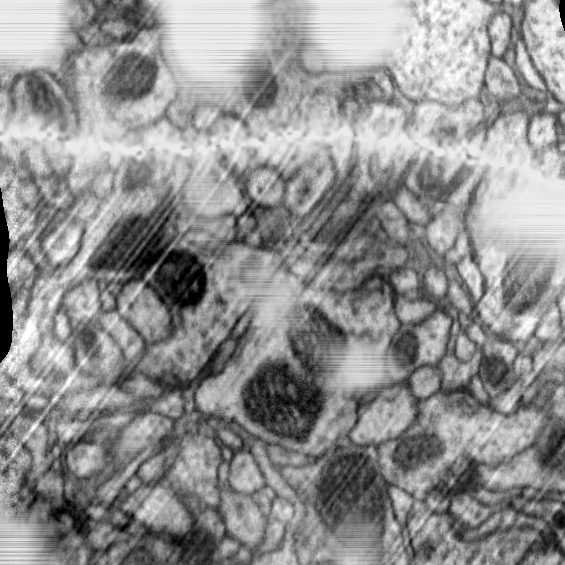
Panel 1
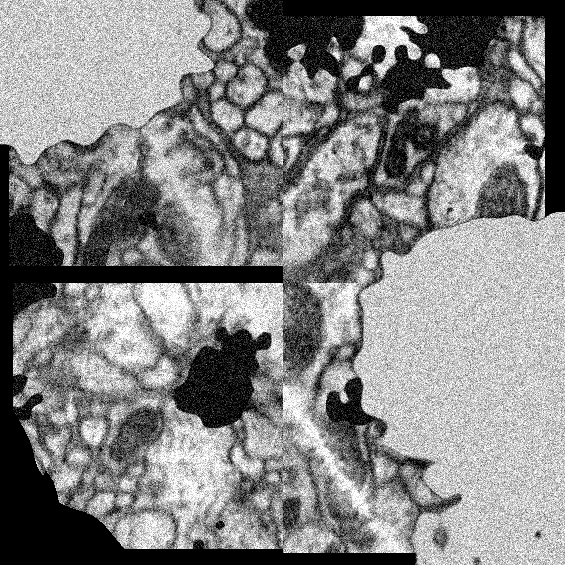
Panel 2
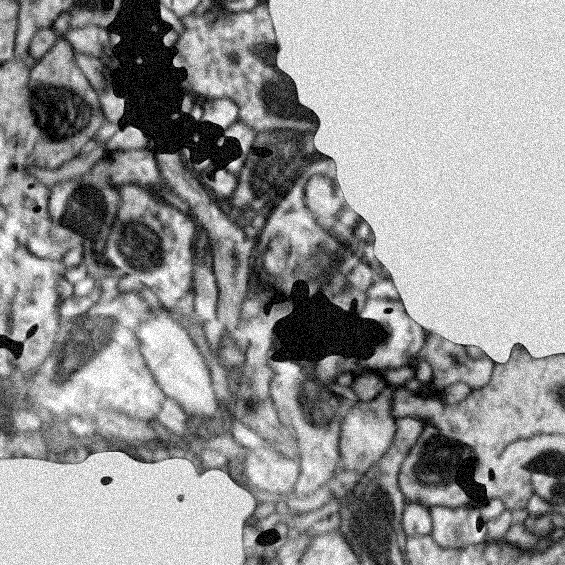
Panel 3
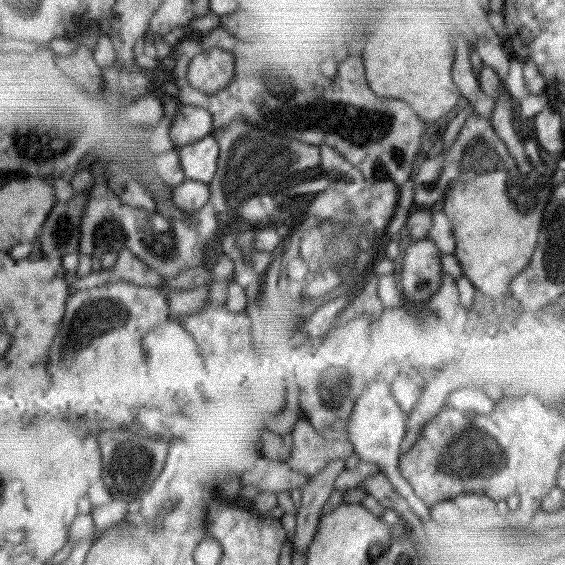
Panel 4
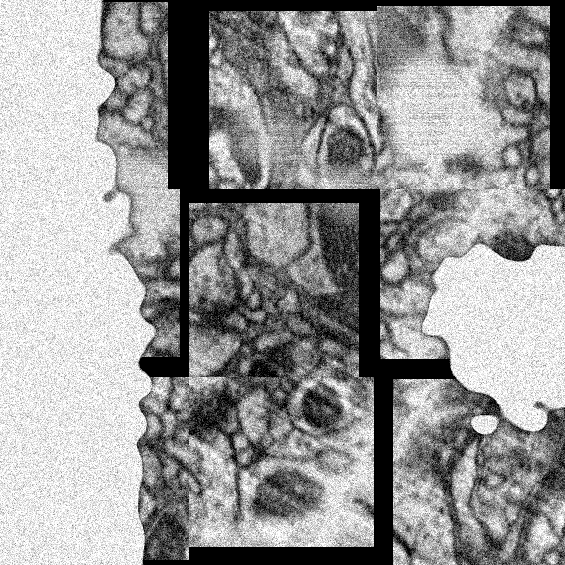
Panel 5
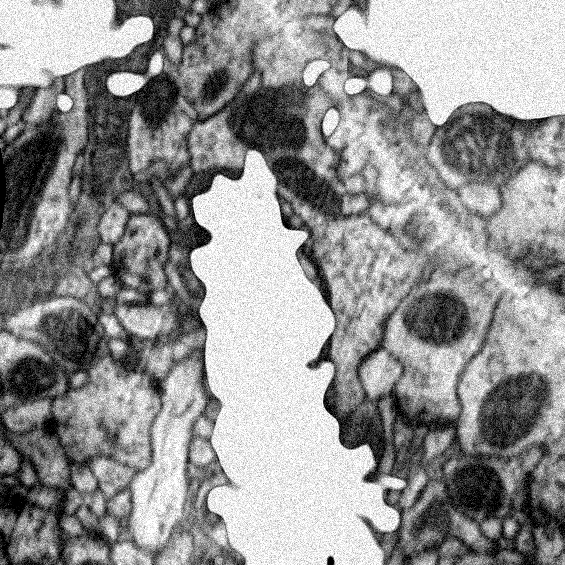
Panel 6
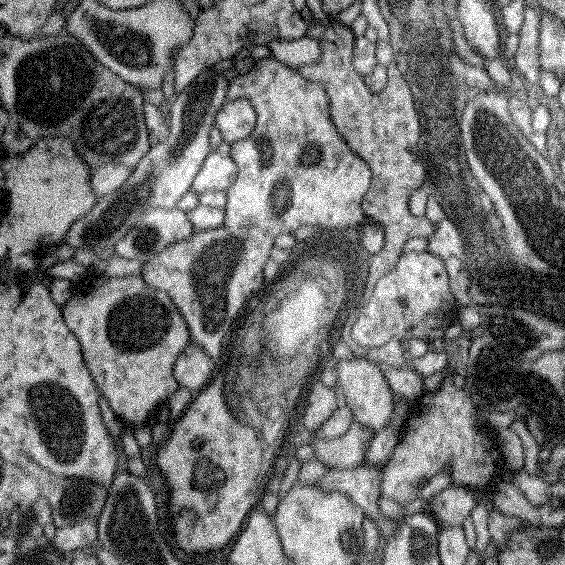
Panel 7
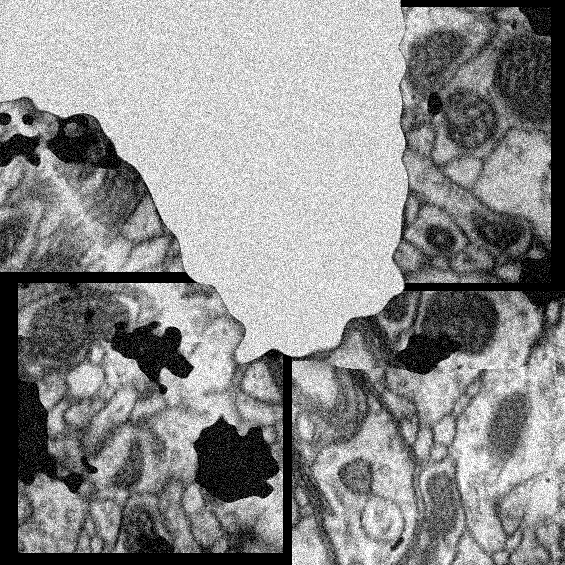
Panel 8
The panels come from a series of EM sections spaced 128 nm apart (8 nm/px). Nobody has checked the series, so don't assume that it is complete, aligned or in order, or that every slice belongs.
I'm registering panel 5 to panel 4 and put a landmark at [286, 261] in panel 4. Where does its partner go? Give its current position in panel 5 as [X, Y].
[483, 443]

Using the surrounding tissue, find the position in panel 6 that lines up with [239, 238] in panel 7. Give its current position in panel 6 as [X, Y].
[327, 198]

